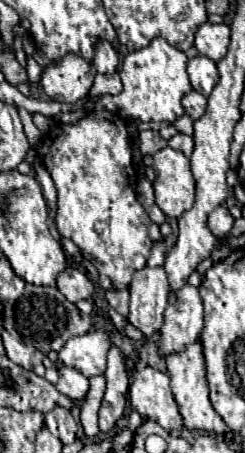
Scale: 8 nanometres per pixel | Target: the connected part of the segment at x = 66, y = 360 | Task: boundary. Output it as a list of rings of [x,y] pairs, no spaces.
[[[87,332],[83,336],[71,338],[61,348],[57,362],[51,368],[47,368],[45,380],[55,384],[59,380],[61,368],[77,368],[87,378],[103,374],[109,348],[111,342],[107,332]]]

